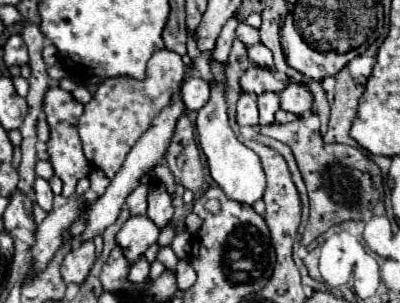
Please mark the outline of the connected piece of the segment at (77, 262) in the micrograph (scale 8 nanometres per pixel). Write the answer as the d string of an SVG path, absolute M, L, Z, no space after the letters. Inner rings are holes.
M87 240L87 244L75 244L69 254L65 256L63 264L61 264L61 274L63 274L63 280L65 282L75 282L75 284L81 284L91 266L95 262L95 244L93 240Z

